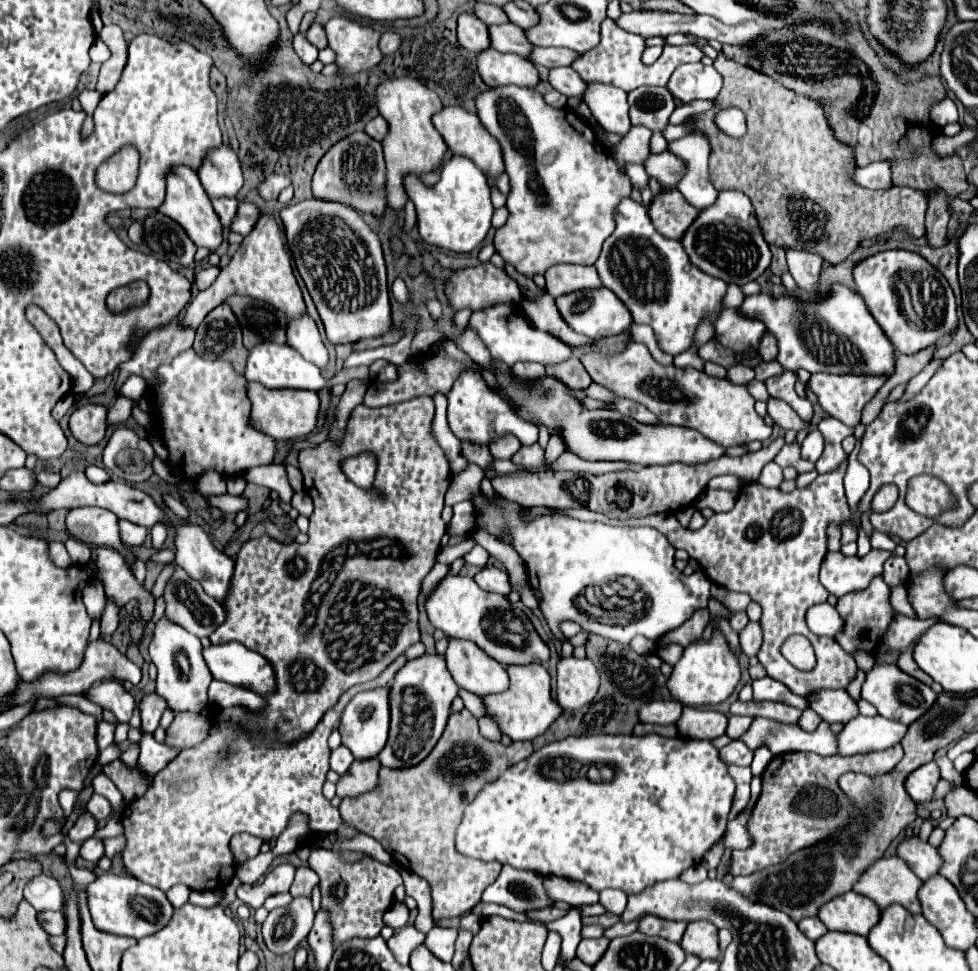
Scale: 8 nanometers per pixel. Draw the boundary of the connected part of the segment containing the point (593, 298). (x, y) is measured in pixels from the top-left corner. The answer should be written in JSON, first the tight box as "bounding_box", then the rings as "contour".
{"bounding_box":[555,288,631,338],"contour":[[[585,288],[575,290],[573,294],[563,294],[555,298],[555,306],[561,314],[561,318],[579,334],[585,334],[589,338],[607,338],[627,332],[631,326],[631,314],[627,312],[625,304],[619,304],[619,298],[607,290],[607,288]]]}

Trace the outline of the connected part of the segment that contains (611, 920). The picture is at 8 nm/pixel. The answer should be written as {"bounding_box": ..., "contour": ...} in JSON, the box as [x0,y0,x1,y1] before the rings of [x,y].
{"bounding_box":[583,912,621,928],"contour":[[[607,912],[607,914],[603,914],[603,916],[585,916],[585,918],[583,918],[583,924],[601,924],[603,928],[609,928],[609,926],[617,924],[619,920],[621,920],[621,918],[619,918],[617,914]]]}

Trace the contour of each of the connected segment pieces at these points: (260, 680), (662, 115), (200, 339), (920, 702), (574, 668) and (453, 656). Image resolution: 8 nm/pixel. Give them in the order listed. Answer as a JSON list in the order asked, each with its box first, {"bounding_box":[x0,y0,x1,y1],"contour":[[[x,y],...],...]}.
[{"bounding_box":[203,642,275,696],"contour":[[[239,642],[207,646],[203,648],[203,658],[215,680],[249,688],[259,696],[267,696],[275,688],[269,662]]]},{"bounding_box":[629,86,675,154],"contour":[[[641,86],[629,92],[629,118],[631,124],[643,124],[653,130],[649,148],[653,154],[659,154],[667,148],[667,140],[661,136],[661,130],[667,126],[671,112],[675,110],[673,96],[667,88],[657,86]]]},{"bounding_box":[193,304,249,374],"contour":[[[225,304],[213,308],[199,324],[193,348],[207,360],[229,362],[237,374],[245,372],[249,352],[241,342],[241,328],[235,314]]]},{"bounding_box":[861,662,937,726],"contour":[[[879,662],[865,674],[865,682],[861,686],[861,698],[871,702],[883,718],[897,720],[897,722],[903,722],[905,726],[909,726],[923,712],[927,712],[927,708],[931,708],[937,694],[929,686],[925,686],[923,682],[905,674],[897,664]]]},{"bounding_box":[555,658,599,710],"contour":[[[561,658],[557,666],[557,690],[555,700],[563,710],[577,710],[589,704],[599,688],[599,674],[591,660]]]},{"bounding_box":[445,638,509,696],"contour":[[[449,638],[445,660],[449,674],[463,690],[469,690],[477,696],[507,690],[509,680],[505,668],[471,640]]]}]

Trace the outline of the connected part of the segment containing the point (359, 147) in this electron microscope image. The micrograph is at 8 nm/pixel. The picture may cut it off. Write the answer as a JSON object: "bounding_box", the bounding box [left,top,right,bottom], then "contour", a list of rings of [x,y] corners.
{"bounding_box":[313,132,387,218],"contour":[[[355,132],[341,140],[323,156],[319,168],[313,176],[313,198],[317,200],[331,200],[349,204],[355,210],[371,212],[377,218],[385,214],[387,196],[385,196],[385,160],[381,142],[371,140],[365,132]]]}

